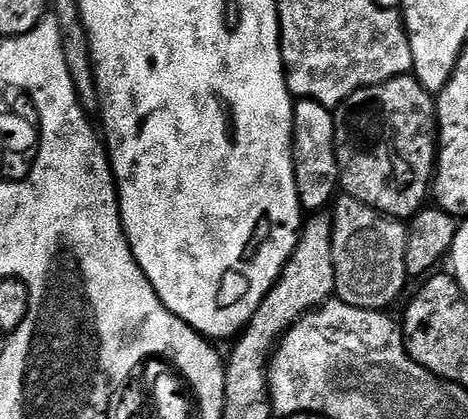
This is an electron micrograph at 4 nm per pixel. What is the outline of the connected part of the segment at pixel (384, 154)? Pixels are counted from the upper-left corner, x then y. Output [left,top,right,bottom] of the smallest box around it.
[333,74,437,218]

